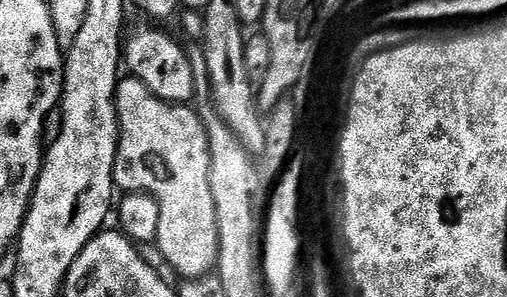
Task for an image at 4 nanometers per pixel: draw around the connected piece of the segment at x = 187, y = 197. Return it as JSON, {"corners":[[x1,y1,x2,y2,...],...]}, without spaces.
{"corners":[[128,76,117,81,116,84,116,118,120,121,120,141,116,143,116,167,112,173,115,185,121,186,124,192,139,192,148,194,158,204,160,211,158,212,158,236,154,243,155,249,160,249,160,254,177,270,181,275,181,279,200,278,209,273,208,270,217,265,220,256,220,237,218,236,218,220,216,219,216,209,214,208,214,196,210,192,210,152,208,151,208,132,205,123,200,123,200,118,191,109,188,104,177,104,175,102,163,102,158,96,154,96,150,92,150,88,146,88,146,84,142,84,138,79]]}

